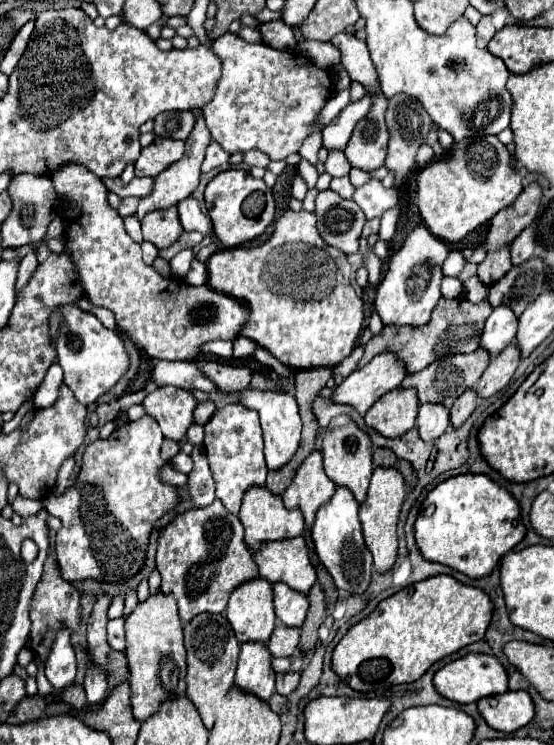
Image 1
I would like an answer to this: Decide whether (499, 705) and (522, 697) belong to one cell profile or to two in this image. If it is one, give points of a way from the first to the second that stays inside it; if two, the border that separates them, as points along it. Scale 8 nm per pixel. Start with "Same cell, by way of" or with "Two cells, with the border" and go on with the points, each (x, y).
Same cell, by way of (509, 699)

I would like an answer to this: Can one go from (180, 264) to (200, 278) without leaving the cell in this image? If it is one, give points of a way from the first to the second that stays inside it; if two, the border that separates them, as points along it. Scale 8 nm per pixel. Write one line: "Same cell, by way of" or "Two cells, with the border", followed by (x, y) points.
Two cells, with the border (184, 279), (186, 277), (186, 274), (190, 271), (192, 260), (195, 257)

